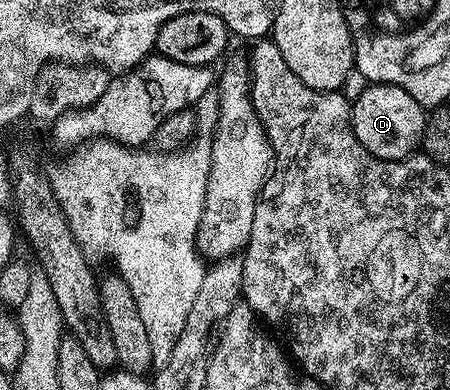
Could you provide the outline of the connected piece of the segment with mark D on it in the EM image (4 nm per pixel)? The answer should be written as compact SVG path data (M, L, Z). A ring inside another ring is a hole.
M369 84L363 94L359 94L359 98L352 101L351 111L355 138L359 138L366 150L375 154L375 158L404 160L406 156L414 155L420 149L427 112L419 106L419 102L415 102L415 98L411 98L411 94L407 94L407 90L394 84Z

